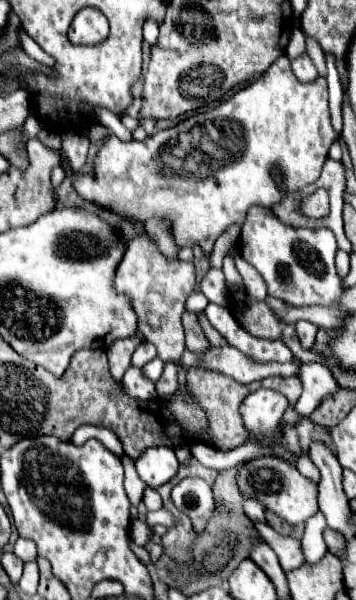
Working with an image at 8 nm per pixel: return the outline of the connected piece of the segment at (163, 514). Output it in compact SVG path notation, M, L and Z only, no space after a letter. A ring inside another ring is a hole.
M164 507L157 511L148 512L147 514L147 522L151 527L161 524L169 528L173 526L174 521L175 518L173 515Z

